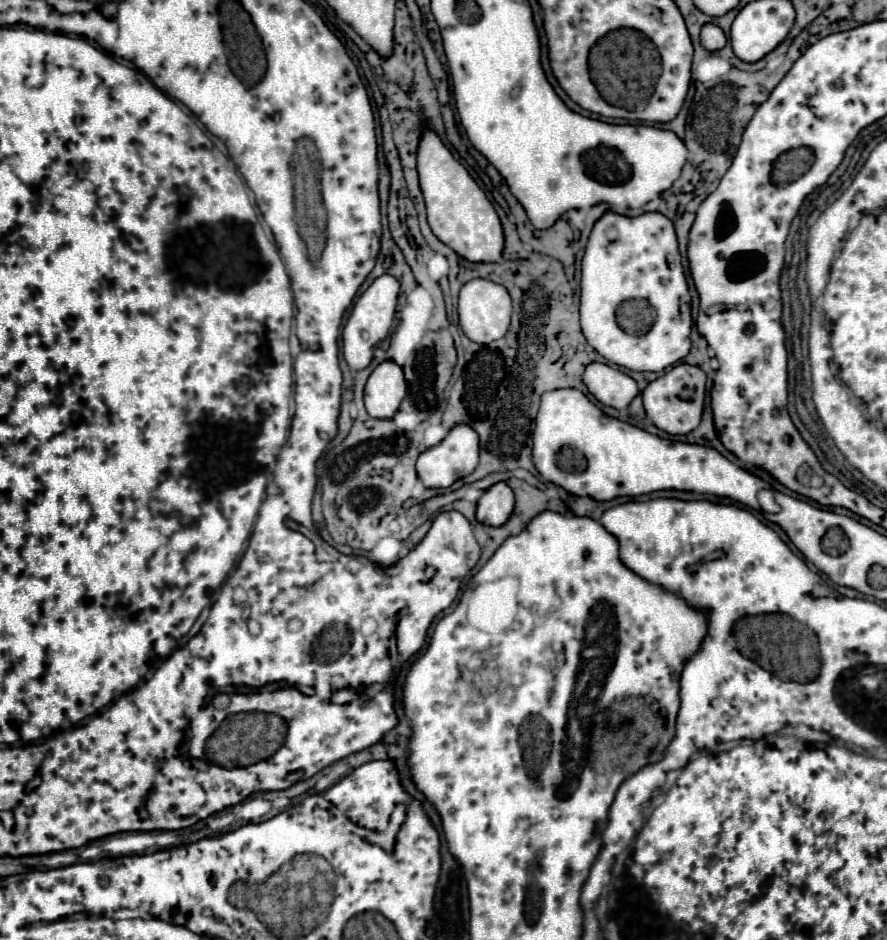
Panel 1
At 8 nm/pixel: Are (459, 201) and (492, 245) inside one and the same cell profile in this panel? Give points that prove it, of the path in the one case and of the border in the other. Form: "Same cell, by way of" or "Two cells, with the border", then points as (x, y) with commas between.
Same cell, by way of (472, 229)

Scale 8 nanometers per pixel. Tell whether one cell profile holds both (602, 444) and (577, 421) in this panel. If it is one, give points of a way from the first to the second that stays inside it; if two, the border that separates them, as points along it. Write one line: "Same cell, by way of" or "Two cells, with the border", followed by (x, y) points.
Same cell, by way of (590, 432)

